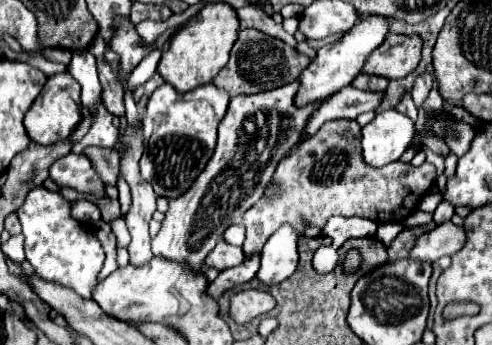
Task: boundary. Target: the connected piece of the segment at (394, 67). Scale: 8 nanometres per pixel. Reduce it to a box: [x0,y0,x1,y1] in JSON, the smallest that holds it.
[364,35,422,79]

